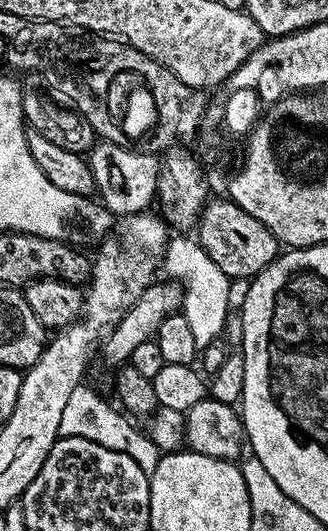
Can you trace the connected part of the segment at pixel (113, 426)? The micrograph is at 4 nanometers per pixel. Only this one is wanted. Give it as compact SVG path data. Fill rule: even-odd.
M88 384L77 386L63 407L63 417L59 420L60 437L91 440L95 444L103 444L103 448L111 448L111 452L123 452L131 456L131 460L135 460L135 464L139 464L145 474L152 476L158 464L163 461L162 451L158 450L144 429L136 430L132 426L134 423L112 404L100 398Z

